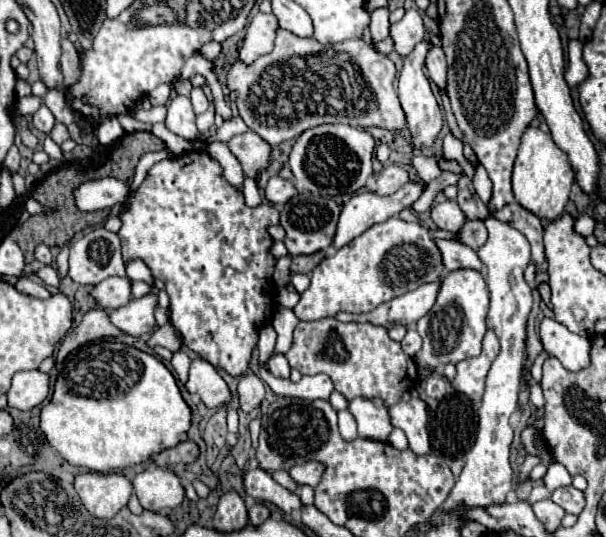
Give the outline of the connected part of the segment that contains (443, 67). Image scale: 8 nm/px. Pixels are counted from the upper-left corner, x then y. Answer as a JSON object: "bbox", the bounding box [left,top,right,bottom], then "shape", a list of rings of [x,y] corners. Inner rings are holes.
{"bbox":[427,46,447,94],"shape":[[[433,46],[433,50],[427,54],[427,72],[429,72],[429,80],[441,90],[441,94],[445,94],[447,88],[447,62],[445,62],[445,54],[439,46]]]}

